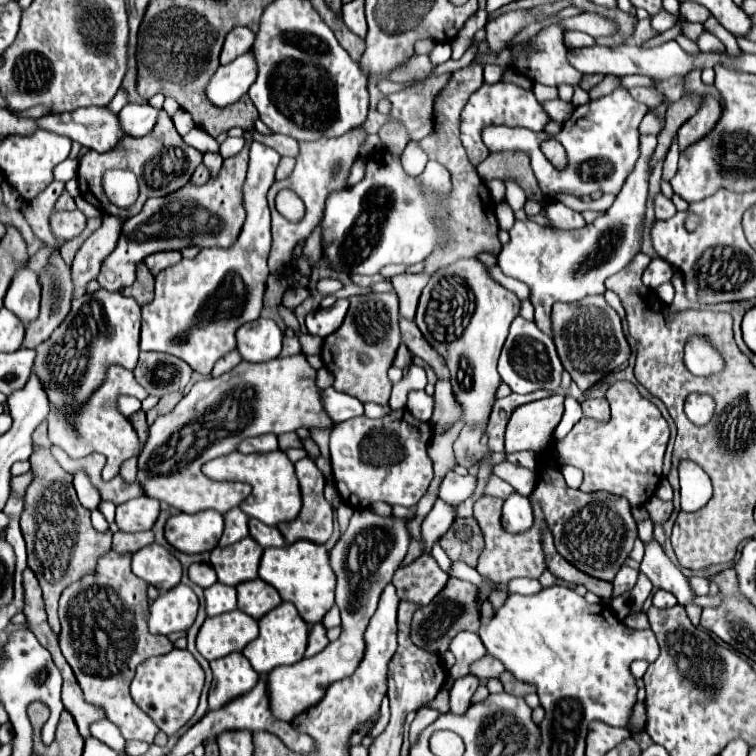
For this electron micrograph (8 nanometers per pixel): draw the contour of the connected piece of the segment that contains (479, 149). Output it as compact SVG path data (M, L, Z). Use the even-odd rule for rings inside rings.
M495 83L495 85L483 85L479 91L475 91L463 113L461 113L461 141L469 155L469 161L473 165L479 165L483 159L487 159L490 151L487 151L485 143L481 141L481 129L487 125L509 125L509 127L525 127L531 131L541 131L549 123L549 115L541 107L541 103L535 99L532 90L521 89L511 83Z

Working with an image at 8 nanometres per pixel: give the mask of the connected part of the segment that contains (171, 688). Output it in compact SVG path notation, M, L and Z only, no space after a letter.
M173 649L171 653L163 657L151 657L149 661L137 667L137 675L131 683L131 697L163 733L173 735L193 717L199 705L203 681L205 673L201 665L195 661L195 657L187 649Z

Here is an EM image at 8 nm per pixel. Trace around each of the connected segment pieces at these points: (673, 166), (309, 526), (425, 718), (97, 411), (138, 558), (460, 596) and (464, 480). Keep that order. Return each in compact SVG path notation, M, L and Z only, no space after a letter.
M677 137L673 139L673 145L665 157L665 165L663 165L663 181L669 181L675 173L677 173L677 159L679 159L679 151L677 151Z
M309 457L301 459L295 463L295 473L299 479L299 487L301 487L301 499L303 499L303 507L299 511L299 515L293 521L287 523L279 523L277 529L283 533L285 541L291 545L299 539L309 539L313 543L325 543L331 533L333 533L333 509L329 505L329 501L323 497L323 487L325 487L325 477L319 471L319 467L315 465L315 461L311 461Z
M431 707L419 709L419 711L417 711L417 717L415 717L415 721L413 721L413 737L411 737L411 743L415 743L417 735L419 735L425 727L429 727L437 717L439 717L439 711L435 711L435 709L431 709Z
M113 365L107 371L105 383L91 395L91 399L85 403L85 407L77 413L75 423L73 423L77 429L77 435L71 433L67 429L67 425L63 425L63 421L59 419L59 415L55 411L49 413L49 441L53 445L61 447L71 459L81 459L91 453L101 453L107 457L107 463L103 467L103 481L111 481L115 475L119 475L123 461L139 455L139 437L137 437L131 421L117 411L119 395L133 395L137 399L145 399L149 393L135 381L131 371L127 371L119 365Z
M157 543L135 551L131 569L137 577L157 587L159 591L169 591L181 581L181 563Z
M449 579L445 589L431 601L427 607L419 607L411 619L411 641L429 653L445 653L449 649L449 641L463 629L479 629L479 603L477 603L477 587L469 581Z
M449 471L441 483L439 499L447 501L449 505L459 505L475 491L475 481L477 479L473 475L461 477L461 475L455 475L453 471Z

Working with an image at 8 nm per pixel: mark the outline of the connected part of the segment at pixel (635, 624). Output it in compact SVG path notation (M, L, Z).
M631 613L625 617L625 625L631 629L649 629L649 621L645 613Z

